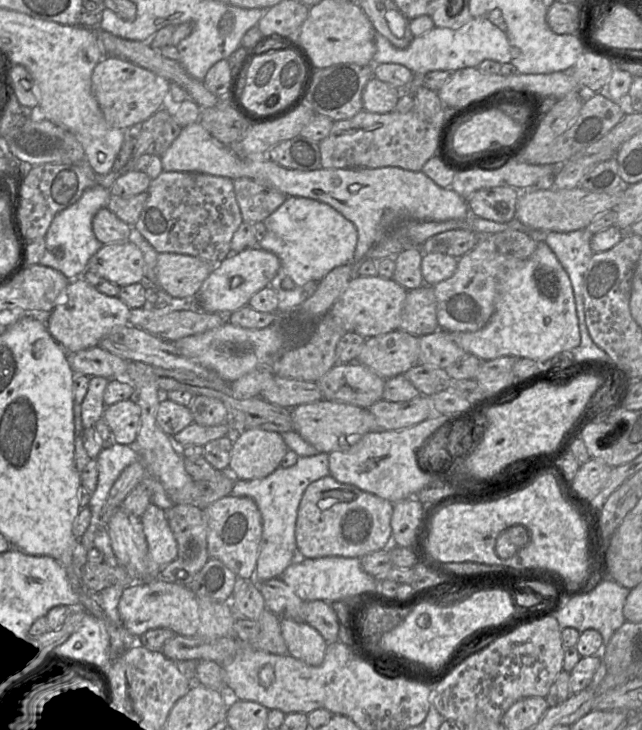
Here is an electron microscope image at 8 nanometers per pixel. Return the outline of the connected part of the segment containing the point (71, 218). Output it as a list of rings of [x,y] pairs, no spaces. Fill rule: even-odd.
[[[95,185],[87,189],[76,203],[59,212],[44,237],[46,251],[39,264],[61,272],[69,280],[82,277],[87,271],[90,258],[104,245],[95,237],[92,221],[100,209],[107,207],[110,196],[109,189]],[[54,248],[63,251],[62,258],[56,258],[53,255]]]

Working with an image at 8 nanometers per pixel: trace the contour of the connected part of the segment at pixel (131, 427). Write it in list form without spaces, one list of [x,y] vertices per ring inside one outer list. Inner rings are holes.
[[[132,400],[117,402],[105,408],[103,420],[111,430],[115,444],[134,444],[139,429],[140,407]]]

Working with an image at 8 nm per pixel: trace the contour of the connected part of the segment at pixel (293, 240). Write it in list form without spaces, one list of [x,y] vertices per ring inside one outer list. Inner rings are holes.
[[[288,196],[287,199],[264,221],[266,234],[257,247],[274,253],[280,260],[280,268],[271,280],[269,287],[274,289],[278,297],[278,315],[294,315],[305,299],[302,286],[309,281],[321,281],[332,269],[351,264],[358,241],[355,225],[330,205],[305,197]],[[289,278],[294,283],[294,289],[283,289],[282,281]]]

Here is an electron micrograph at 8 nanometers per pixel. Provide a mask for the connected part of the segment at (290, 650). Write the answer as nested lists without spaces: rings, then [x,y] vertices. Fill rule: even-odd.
[[[280,619],[280,628],[288,655],[310,666],[322,663],[328,643],[316,629],[293,619]]]

